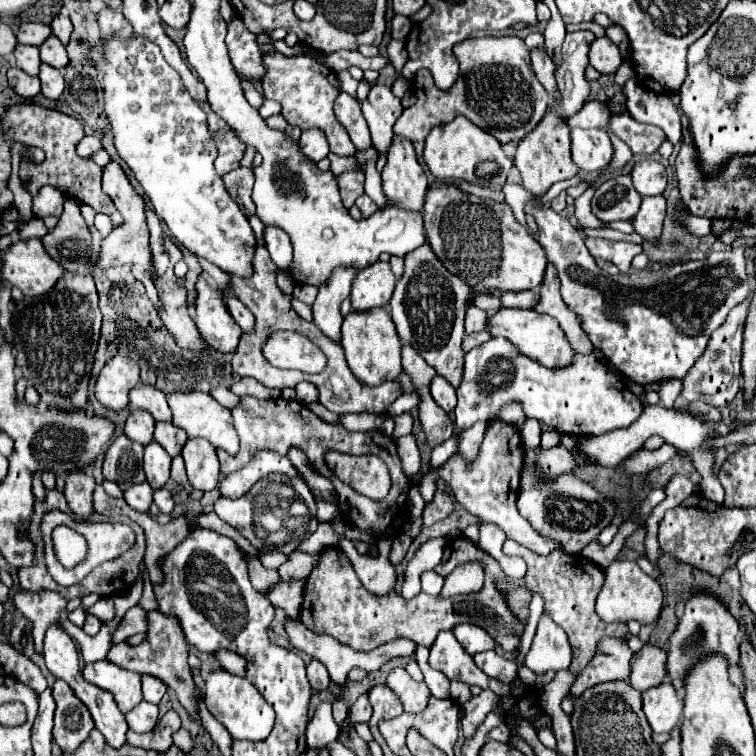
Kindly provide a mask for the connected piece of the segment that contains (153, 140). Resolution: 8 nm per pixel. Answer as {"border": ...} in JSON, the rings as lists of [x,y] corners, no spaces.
{"border":[[[132,35],[128,41],[112,39],[98,49],[90,49],[88,57],[102,73],[102,89],[106,97],[104,111],[114,129],[114,145],[144,187],[154,207],[154,213],[168,225],[172,235],[196,257],[214,263],[228,275],[250,279],[252,259],[256,251],[254,231],[248,223],[248,217],[226,193],[222,177],[214,171],[216,147],[208,133],[206,113],[186,93],[180,75],[164,61],[156,43],[148,43],[148,39],[136,39],[136,35]]]}

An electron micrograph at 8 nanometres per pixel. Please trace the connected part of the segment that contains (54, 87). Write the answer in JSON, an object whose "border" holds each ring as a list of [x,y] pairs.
{"border":[[[40,65],[40,81],[42,81],[42,95],[46,95],[48,99],[58,99],[64,91],[64,77],[58,69],[50,67],[50,65]]]}

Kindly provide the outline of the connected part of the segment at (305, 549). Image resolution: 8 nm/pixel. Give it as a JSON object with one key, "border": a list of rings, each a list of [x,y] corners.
{"border":[[[320,523],[318,529],[306,541],[300,543],[298,551],[300,553],[308,553],[308,555],[320,553],[324,547],[328,547],[328,543],[338,543],[338,537],[334,535],[330,523]]]}

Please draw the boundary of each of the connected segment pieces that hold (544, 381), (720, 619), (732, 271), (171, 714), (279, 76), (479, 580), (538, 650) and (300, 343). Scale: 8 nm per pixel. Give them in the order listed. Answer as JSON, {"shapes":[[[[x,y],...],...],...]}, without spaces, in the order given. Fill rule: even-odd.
{"shapes":[[[[492,337],[490,341],[470,349],[464,357],[464,373],[462,373],[462,381],[460,387],[456,389],[458,393],[458,405],[454,409],[456,415],[456,427],[458,431],[464,431],[468,427],[472,427],[476,421],[490,421],[494,415],[500,413],[502,407],[510,405],[510,403],[520,403],[524,415],[534,417],[542,423],[546,423],[550,429],[560,431],[560,433],[568,433],[568,435],[602,435],[614,429],[622,429],[622,427],[630,427],[644,411],[644,405],[638,401],[638,397],[626,389],[626,385],[602,363],[598,361],[594,355],[576,355],[572,367],[566,369],[546,369],[536,365],[536,361],[528,359],[526,355],[522,355],[516,345],[512,345],[508,339],[504,337]]],[[[696,591],[686,603],[684,617],[680,619],[676,631],[670,637],[670,651],[668,651],[668,673],[672,677],[674,687],[680,691],[684,671],[696,663],[704,653],[720,653],[728,659],[728,663],[736,663],[738,659],[738,645],[740,645],[740,631],[738,621],[732,617],[728,607],[712,593],[712,591]]],[[[528,205],[526,213],[536,217],[538,223],[538,243],[544,247],[548,261],[556,267],[558,279],[562,283],[560,295],[566,307],[578,317],[584,333],[592,341],[596,349],[630,381],[646,387],[656,381],[682,379],[694,361],[704,353],[706,343],[714,329],[718,329],[728,311],[740,303],[748,291],[748,277],[744,271],[744,247],[736,247],[734,251],[710,253],[702,261],[686,261],[676,265],[666,265],[660,271],[642,269],[632,275],[606,275],[590,255],[584,245],[584,237],[578,227],[574,227],[568,219],[560,217],[552,209],[536,209]]],[[[166,711],[166,715],[162,715],[160,721],[148,733],[134,733],[128,731],[128,743],[130,745],[138,745],[144,749],[156,749],[156,751],[164,751],[172,745],[172,733],[180,729],[180,717],[176,711]],[[166,717],[166,719],[162,719]]],[[[278,51],[266,53],[262,57],[262,63],[266,67],[266,75],[262,77],[262,95],[264,99],[272,99],[282,105],[282,117],[290,125],[296,125],[302,131],[320,129],[326,135],[332,153],[342,155],[342,157],[356,155],[356,147],[352,145],[348,133],[344,131],[344,125],[336,119],[334,109],[332,109],[334,99],[340,93],[340,83],[334,71],[326,69],[326,75],[324,75],[324,65],[318,65],[312,57],[308,55],[286,57]]],[[[462,563],[458,565],[444,581],[444,589],[440,593],[442,599],[480,591],[484,585],[484,563]]],[[[542,615],[524,665],[536,675],[544,675],[548,671],[568,669],[570,659],[572,649],[568,637],[560,627],[556,627],[556,623],[548,619],[548,615]]],[[[280,331],[264,345],[264,355],[272,365],[286,369],[300,369],[304,373],[320,373],[326,367],[324,353],[306,337],[294,331]]]]}

